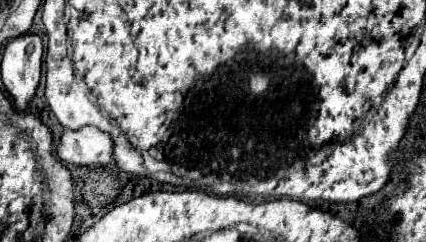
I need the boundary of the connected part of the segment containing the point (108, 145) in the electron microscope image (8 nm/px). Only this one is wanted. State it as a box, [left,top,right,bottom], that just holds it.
[57,127,113,165]

